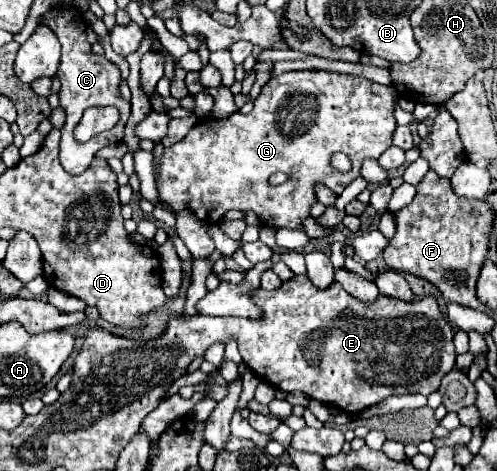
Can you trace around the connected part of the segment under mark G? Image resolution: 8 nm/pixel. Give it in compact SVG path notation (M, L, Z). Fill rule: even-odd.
M311 71L311 87L303 89L295 83L277 87L267 83L255 99L255 109L249 115L235 113L225 119L199 119L181 141L163 151L157 163L157 199L169 205L175 213L189 209L205 225L217 225L223 221L227 211L241 209L257 213L265 227L301 229L301 221L309 217L309 209L317 201L313 191L317 181L325 183L333 193L343 193L343 189L359 177L363 159L379 159L379 155L391 147L391 135L397 127L393 117L395 97L397 93L393 87L379 85L365 77L329 71ZM337 151L351 159L351 171L343 173L331 167L331 155ZM277 171L287 173L289 179L283 185L273 187L267 183L267 177Z

